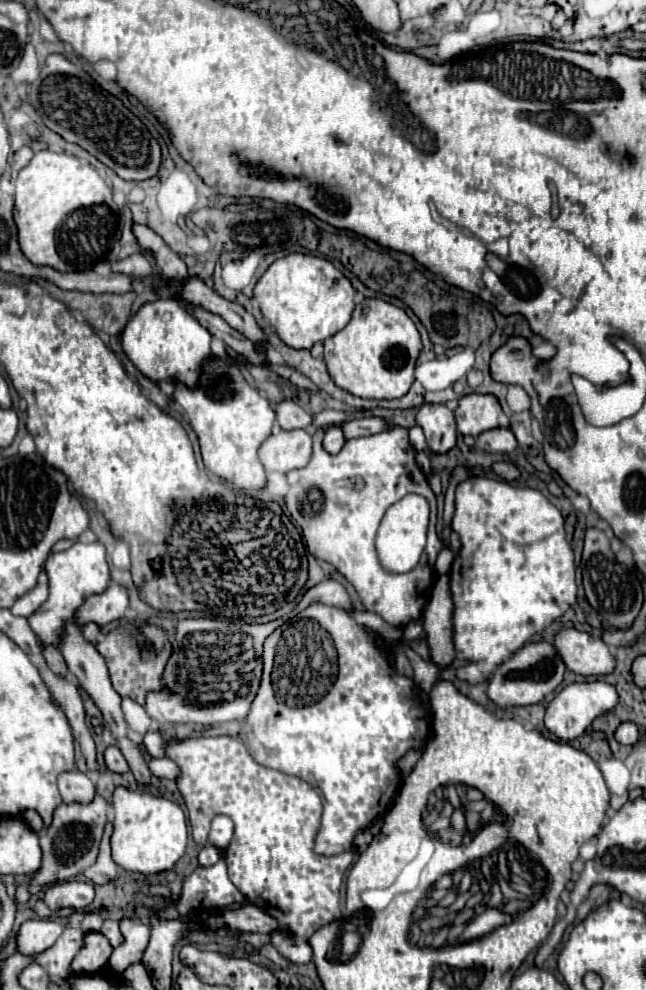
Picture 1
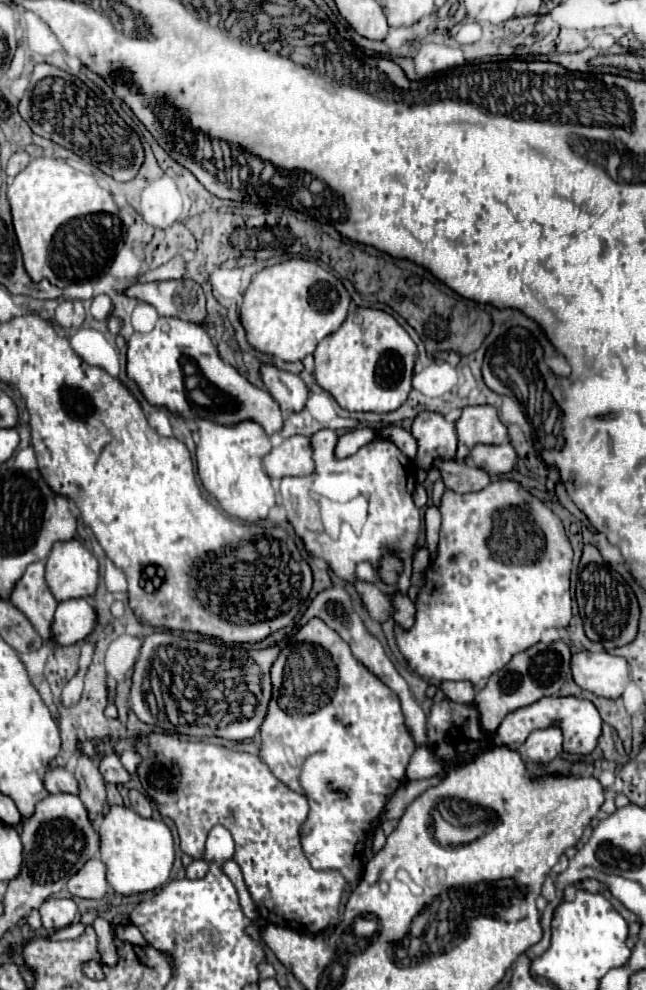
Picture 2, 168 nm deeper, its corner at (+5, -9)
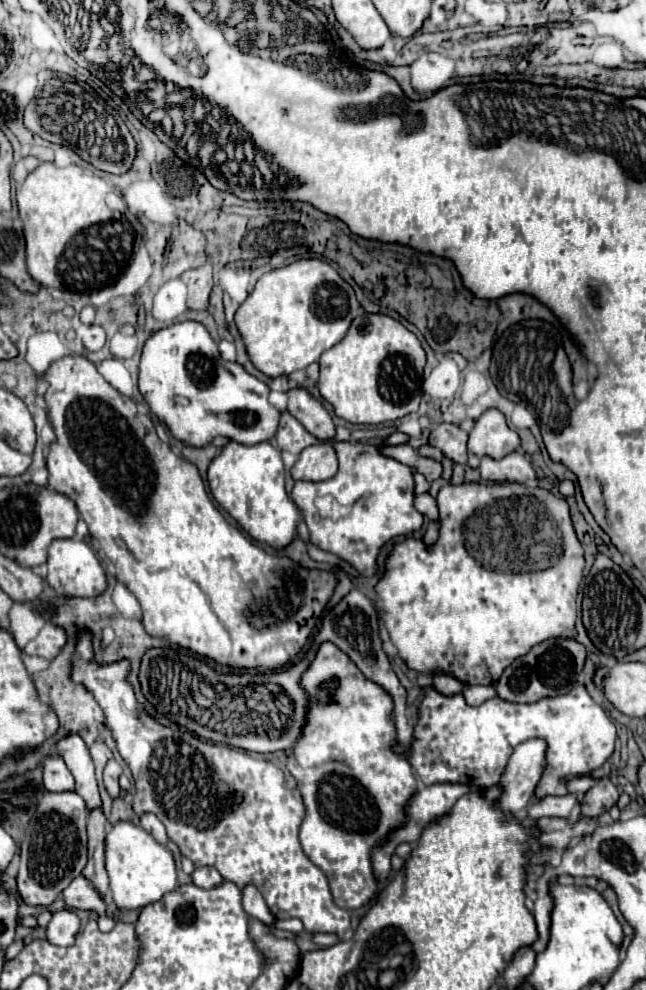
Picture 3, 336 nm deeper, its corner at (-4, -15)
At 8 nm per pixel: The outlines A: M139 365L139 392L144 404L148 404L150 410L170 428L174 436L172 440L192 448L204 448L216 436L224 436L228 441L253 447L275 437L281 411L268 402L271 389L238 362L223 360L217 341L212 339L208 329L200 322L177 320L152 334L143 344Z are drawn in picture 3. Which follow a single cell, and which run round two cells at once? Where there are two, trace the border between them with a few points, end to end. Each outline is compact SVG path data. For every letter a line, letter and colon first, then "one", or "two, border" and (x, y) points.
A: one

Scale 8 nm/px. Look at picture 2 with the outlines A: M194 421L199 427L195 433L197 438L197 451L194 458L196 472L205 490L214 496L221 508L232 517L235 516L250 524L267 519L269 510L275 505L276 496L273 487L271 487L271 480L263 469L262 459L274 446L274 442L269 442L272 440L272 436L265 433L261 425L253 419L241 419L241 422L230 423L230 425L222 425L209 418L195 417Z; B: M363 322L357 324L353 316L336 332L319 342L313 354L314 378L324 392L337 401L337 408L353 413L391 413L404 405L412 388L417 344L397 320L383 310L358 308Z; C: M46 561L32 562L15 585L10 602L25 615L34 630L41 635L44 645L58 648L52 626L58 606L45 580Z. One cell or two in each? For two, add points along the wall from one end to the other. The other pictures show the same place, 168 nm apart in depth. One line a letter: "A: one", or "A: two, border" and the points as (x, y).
A: one
B: one
C: one

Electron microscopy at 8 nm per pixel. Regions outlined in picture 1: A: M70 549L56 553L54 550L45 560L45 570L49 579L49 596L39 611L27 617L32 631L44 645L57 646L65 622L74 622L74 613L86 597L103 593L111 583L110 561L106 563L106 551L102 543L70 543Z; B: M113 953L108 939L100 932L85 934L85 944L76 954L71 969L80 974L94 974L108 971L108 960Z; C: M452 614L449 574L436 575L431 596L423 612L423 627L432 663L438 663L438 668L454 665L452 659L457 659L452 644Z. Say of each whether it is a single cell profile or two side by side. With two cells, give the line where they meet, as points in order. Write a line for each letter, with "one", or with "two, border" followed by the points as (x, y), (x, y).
A: one
B: one
C: one

